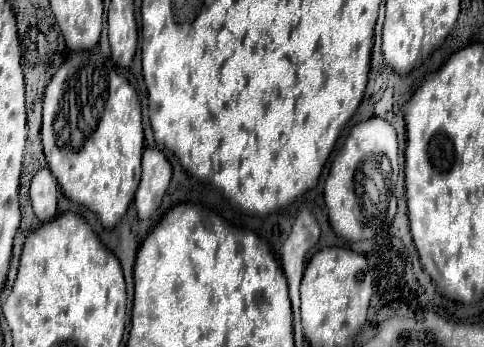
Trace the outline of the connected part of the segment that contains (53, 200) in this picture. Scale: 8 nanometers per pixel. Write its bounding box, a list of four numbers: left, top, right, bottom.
[31,168,57,222]

